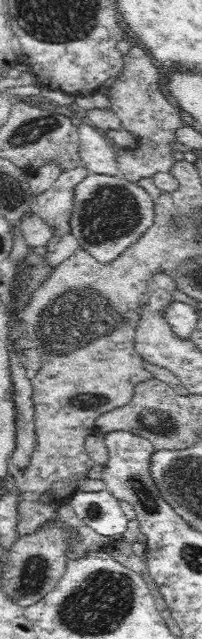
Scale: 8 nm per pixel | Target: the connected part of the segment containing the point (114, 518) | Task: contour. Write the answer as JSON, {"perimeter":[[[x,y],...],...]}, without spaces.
{"perimeter":[[[107,490],[100,492],[76,491],[67,502],[84,525],[104,536],[123,535],[129,516],[121,509],[122,502]]]}

